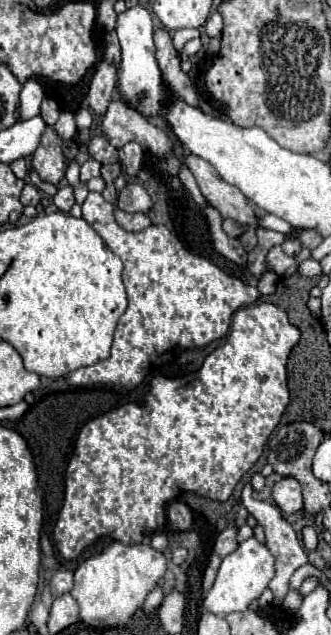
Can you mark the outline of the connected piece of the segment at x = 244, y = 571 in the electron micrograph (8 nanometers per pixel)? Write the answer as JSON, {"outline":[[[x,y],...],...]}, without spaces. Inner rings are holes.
{"outline":[[[250,537],[238,545],[234,553],[224,557],[214,587],[204,599],[204,609],[214,615],[230,615],[234,611],[246,611],[252,601],[256,601],[264,589],[268,589],[272,577],[274,577],[274,555],[268,549],[266,543],[260,543],[256,537]]]}

